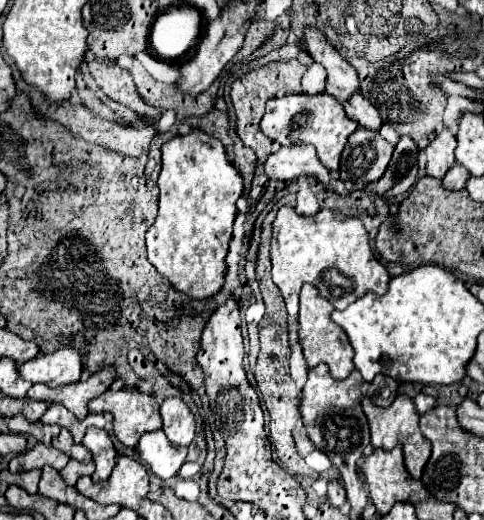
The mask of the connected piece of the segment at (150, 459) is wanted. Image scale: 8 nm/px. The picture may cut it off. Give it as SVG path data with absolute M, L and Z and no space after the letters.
M156 430L156 432L148 432L140 438L138 452L140 452L142 464L146 464L158 478L168 480L178 474L180 466L186 460L188 448L172 446L170 440L166 438L164 430Z

